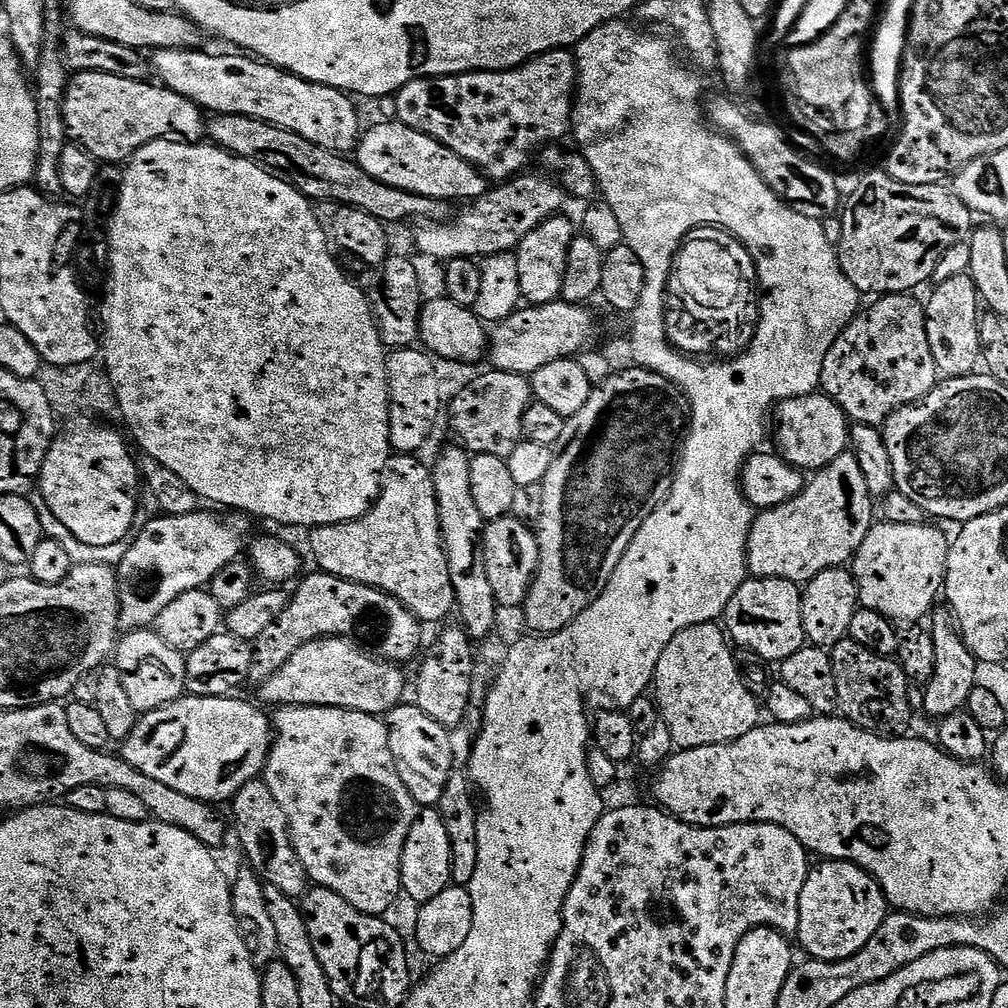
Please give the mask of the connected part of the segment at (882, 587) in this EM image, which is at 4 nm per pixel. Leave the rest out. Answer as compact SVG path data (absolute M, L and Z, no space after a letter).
M932 522L922 524L873 523L866 538L850 561L859 603L877 611L892 622L924 619L932 608L944 582L944 563L948 557L949 537L944 537Z

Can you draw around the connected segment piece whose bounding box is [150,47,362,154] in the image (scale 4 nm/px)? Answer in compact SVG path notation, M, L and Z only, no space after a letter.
M199 47L195 48L158 48L151 53L150 68L154 73L155 79L161 85L170 90L174 90L174 94L182 94L182 98L186 98L190 102L194 102L205 113L208 114L223 114L225 116L249 116L255 120L262 121L263 124L272 124L275 128L285 128L294 134L298 134L302 138L306 138L310 142L314 142L318 146L322 146L331 152L338 152L341 154L348 154L355 149L361 135L362 123L360 124L360 116L356 113L356 108L352 105L353 97L347 92L340 92L337 88L331 88L326 84L319 84L310 80L304 80L301 76L295 76L293 72L285 72L284 69L276 67L274 64L269 64L252 54L241 54L236 50L228 50L232 52L200 52Z

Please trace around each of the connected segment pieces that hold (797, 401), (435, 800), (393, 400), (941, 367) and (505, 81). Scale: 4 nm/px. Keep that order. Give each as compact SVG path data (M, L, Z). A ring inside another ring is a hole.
M813 394L796 396L783 401L775 409L776 444L779 455L788 464L801 470L819 470L838 458L850 444L850 421L830 395ZM780 447L780 448L779 448Z
M401 702L386 713L388 745L396 779L417 800L420 806L436 806L441 803L444 786L448 783L452 768L452 740L449 729L443 728L434 718L422 714L412 704Z
M416 346L397 347L384 362L388 378L388 434L397 453L416 454L428 436L428 427L441 406L436 402L436 384L424 363L423 351Z
M948 276L923 301L926 338L941 377L966 376L977 367L979 348L978 297L971 276Z
M568 50L541 52L522 64L495 70L458 72L449 76L417 76L407 80L394 93L395 119L434 138L468 164L474 165L485 177L493 176L493 181L503 182L525 171L528 152L535 153L541 146L559 141L556 139L564 131L569 131L577 82L577 64L573 53Z

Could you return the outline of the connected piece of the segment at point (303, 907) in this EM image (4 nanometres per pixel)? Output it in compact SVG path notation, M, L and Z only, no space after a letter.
M312 886L299 897L298 907L310 934L314 954L337 1001L348 1004L396 1004L407 997L408 952L404 940L379 915L363 912L334 890Z

